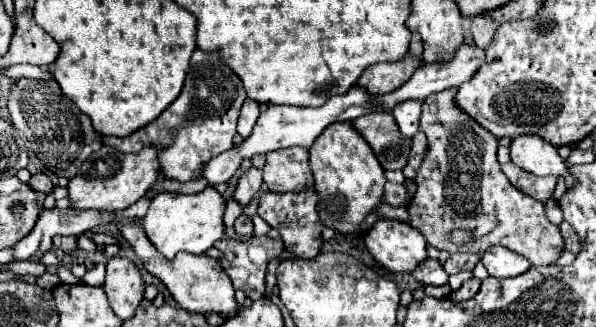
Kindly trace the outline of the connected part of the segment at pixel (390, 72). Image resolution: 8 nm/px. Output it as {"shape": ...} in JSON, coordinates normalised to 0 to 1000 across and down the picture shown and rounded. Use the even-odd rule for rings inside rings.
{"shape":[[[691,104],[691,135],[678,183],[617,202],[601,239],[601,263],[607,263],[621,294],[644,294],[685,251],[701,202],[708,202],[708,122],[701,116],[701,104]]]}

